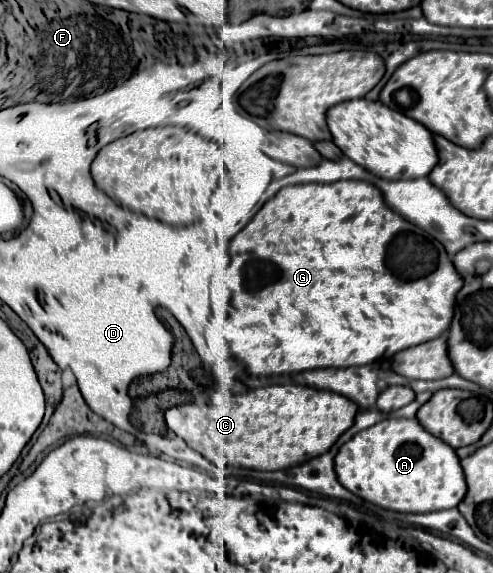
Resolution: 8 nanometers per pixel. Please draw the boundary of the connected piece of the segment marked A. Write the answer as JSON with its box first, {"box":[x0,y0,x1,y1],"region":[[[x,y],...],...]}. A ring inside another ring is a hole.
{"box":[335,417,467,513],"region":[[[391,417],[359,431],[335,457],[339,483],[361,499],[401,513],[431,513],[451,509],[467,493],[463,469],[455,449],[439,441],[417,419]]]}

